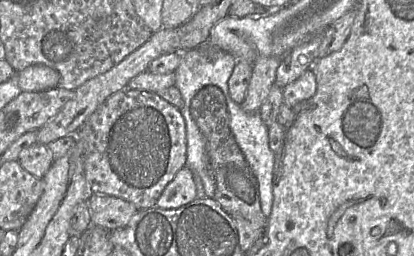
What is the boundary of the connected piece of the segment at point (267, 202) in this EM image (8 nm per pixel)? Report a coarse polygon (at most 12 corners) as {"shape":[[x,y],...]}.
{"shape":[[227,103],[233,136],[258,180],[261,209],[273,206],[276,155],[259,111]]}

